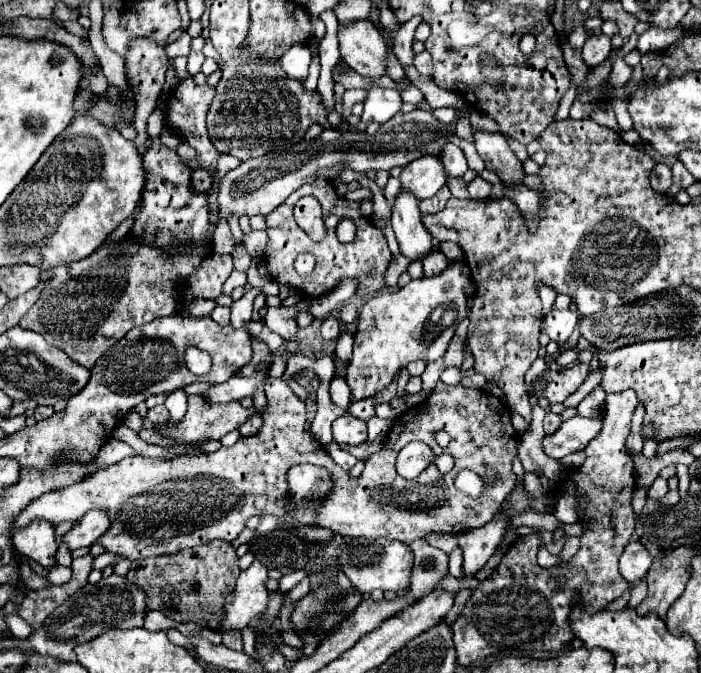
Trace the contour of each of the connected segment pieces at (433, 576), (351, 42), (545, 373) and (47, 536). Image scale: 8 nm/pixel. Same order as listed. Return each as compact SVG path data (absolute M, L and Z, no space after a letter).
M416 540L412 546L414 566L410 572L410 586L414 598L422 598L430 594L446 576L448 576L448 554L440 548L424 544L424 540Z
M372 20L350 24L350 28L338 30L340 56L360 76L380 78L386 74L388 44L376 30Z
M538 358L526 372L526 392L534 398L546 398L550 404L564 402L588 376L588 364L576 364L552 370L546 358Z
M34 520L34 524L14 532L12 542L18 552L32 558L40 566L44 566L48 570L58 566L56 528L52 524L46 524L46 520Z

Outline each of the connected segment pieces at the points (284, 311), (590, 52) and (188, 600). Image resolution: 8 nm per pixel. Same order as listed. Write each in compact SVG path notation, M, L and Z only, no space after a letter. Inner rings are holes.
M296 304L296 306L290 306L290 308L284 308L284 306L268 308L268 312L264 316L264 322L272 332L278 332L288 342L288 340L296 338L298 324L296 324L294 316L298 312L304 312L304 304Z
M590 36L582 48L582 58L584 62L594 68L598 64L602 64L608 54L612 50L612 44L610 44L610 38L600 38L600 36Z
M212 540L172 556L136 560L130 564L126 580L144 590L146 606L152 610L162 610L172 620L202 620L206 628L218 630L216 620L224 618L224 600L234 592L238 574L238 556L232 544Z

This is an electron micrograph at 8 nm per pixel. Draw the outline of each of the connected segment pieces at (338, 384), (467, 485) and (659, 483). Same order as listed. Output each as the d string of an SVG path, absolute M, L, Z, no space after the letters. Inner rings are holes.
M334 374L330 380L330 396L336 406L340 408L350 406L350 390L346 388L346 380L340 374Z
M460 470L456 480L454 480L454 486L460 488L460 492L468 494L468 496L480 496L486 488L486 482L482 480L482 476L474 474L472 470Z
M656 478L654 484L648 488L648 498L650 500L660 500L668 492L668 484L664 478Z

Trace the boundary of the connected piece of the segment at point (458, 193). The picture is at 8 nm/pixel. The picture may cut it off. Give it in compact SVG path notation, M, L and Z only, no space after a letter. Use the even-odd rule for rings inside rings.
M448 178L448 188L450 188L450 192L452 192L454 198L470 198L470 194L468 194L468 184L466 184L462 178L458 178L458 180Z

